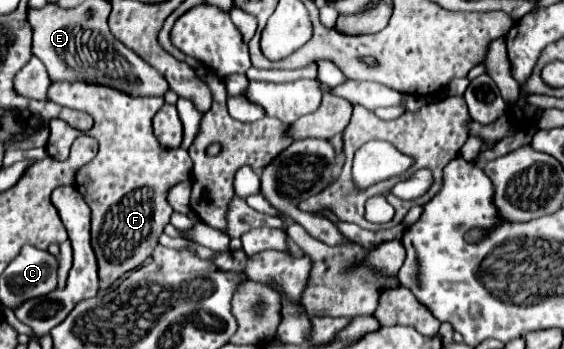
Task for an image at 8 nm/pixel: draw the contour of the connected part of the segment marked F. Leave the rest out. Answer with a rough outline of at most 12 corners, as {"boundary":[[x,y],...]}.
{"boundary":[[52,82],[88,112],[98,154],[74,184],[92,210],[100,288],[152,254],[190,180],[156,142],[162,96]]}

